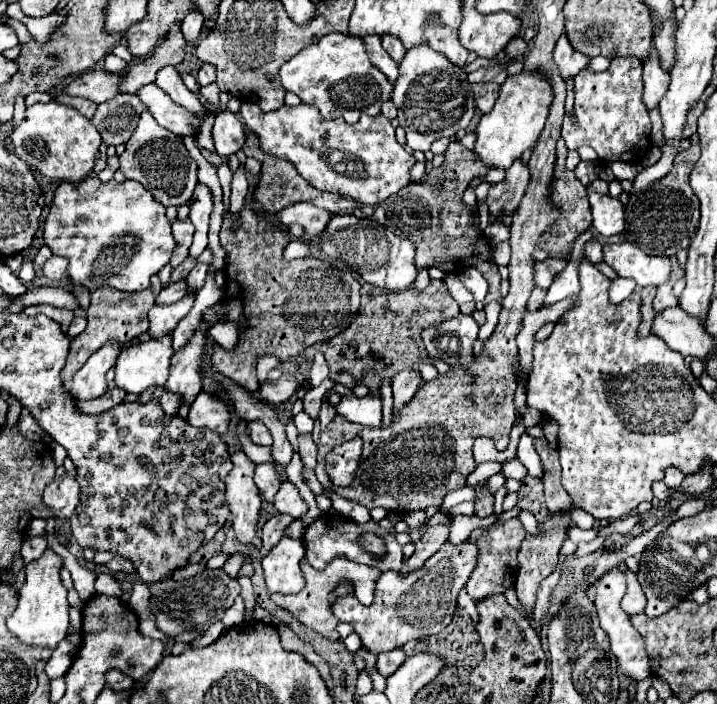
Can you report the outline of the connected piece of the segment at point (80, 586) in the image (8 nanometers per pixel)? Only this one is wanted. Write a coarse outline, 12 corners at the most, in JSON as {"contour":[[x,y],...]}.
{"contour":[[46,534],[48,548],[62,558],[64,568],[70,570],[74,588],[80,600],[96,592],[96,572],[82,568],[68,548]]}

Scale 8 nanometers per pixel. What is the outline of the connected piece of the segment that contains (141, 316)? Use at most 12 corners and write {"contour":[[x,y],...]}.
{"contour":[[100,286],[88,326],[72,338],[62,382],[108,340],[128,342],[148,330],[148,310],[162,289],[126,294]]}

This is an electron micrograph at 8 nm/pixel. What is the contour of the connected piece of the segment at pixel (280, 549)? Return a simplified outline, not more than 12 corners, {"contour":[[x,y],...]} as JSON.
{"contour":[[282,538],[264,558],[270,592],[304,588],[302,540]]}

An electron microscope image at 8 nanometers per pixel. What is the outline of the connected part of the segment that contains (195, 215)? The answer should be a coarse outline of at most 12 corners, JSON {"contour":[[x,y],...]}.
{"contour":[[198,184],[190,200],[190,222],[196,226],[190,258],[208,246],[212,192]]}

